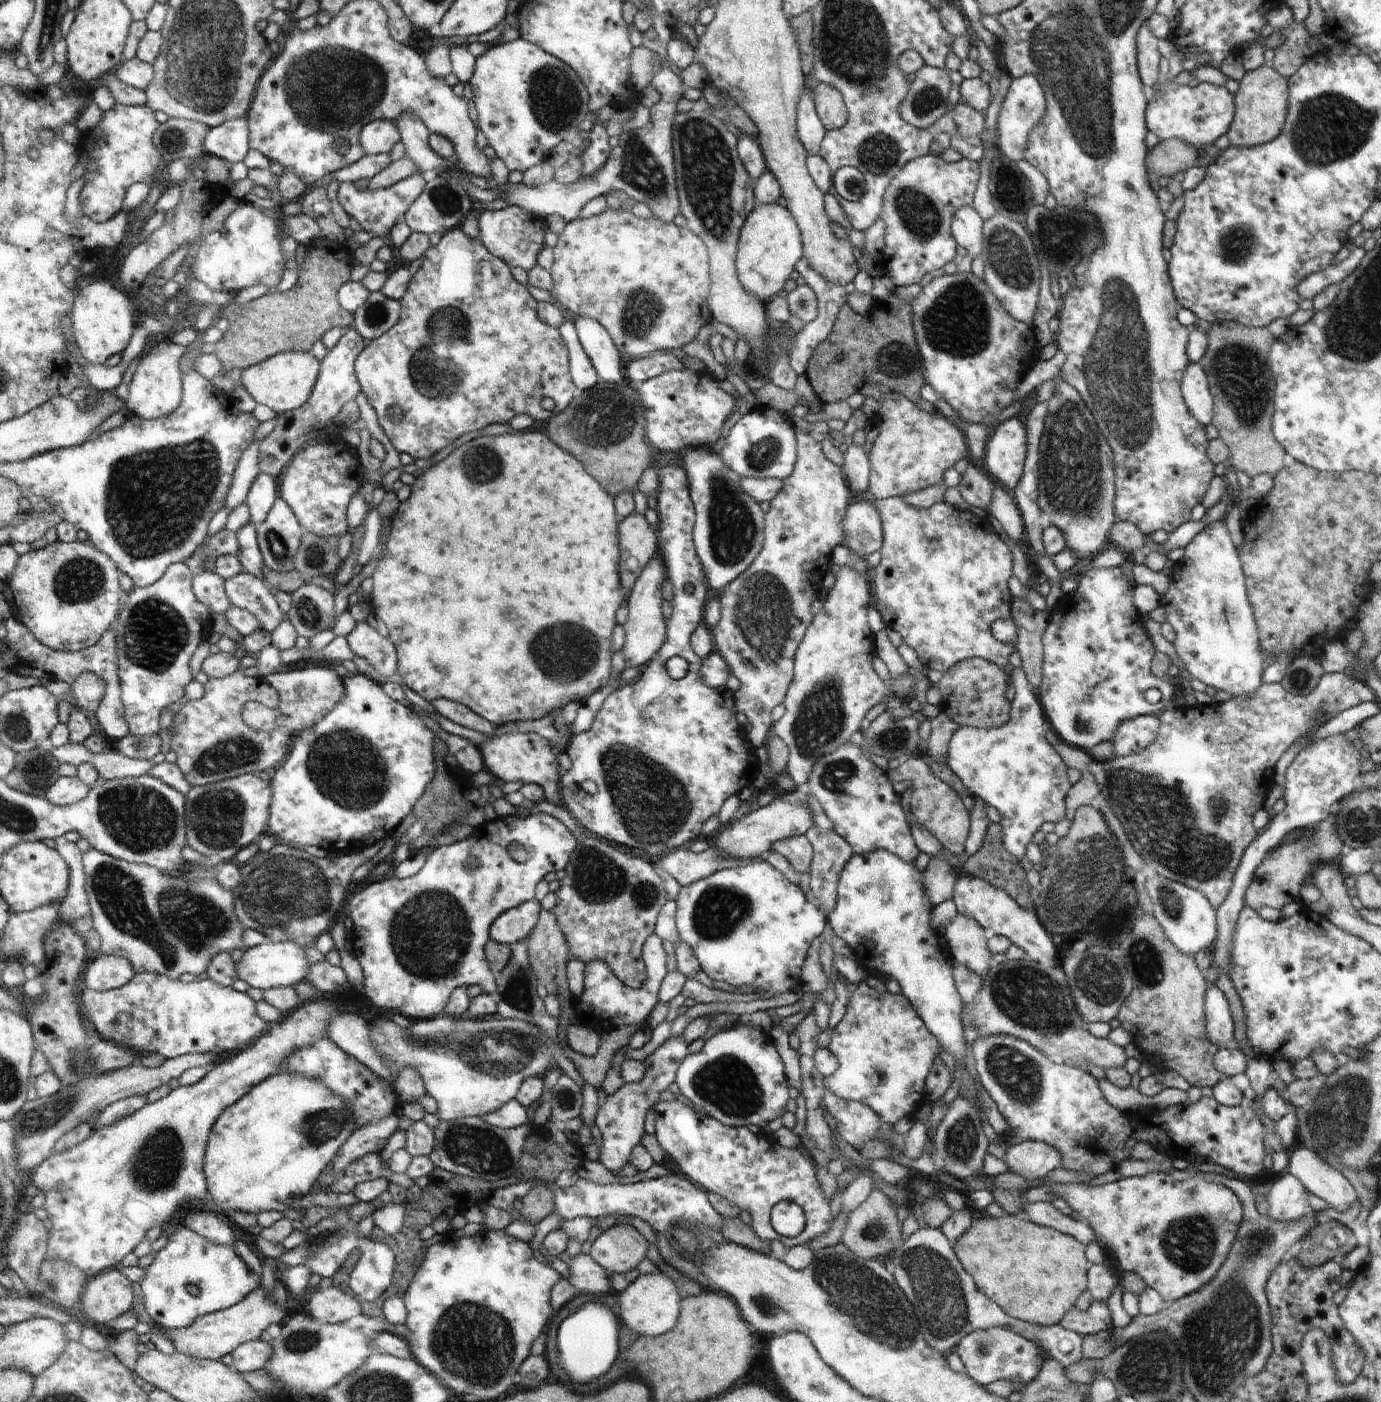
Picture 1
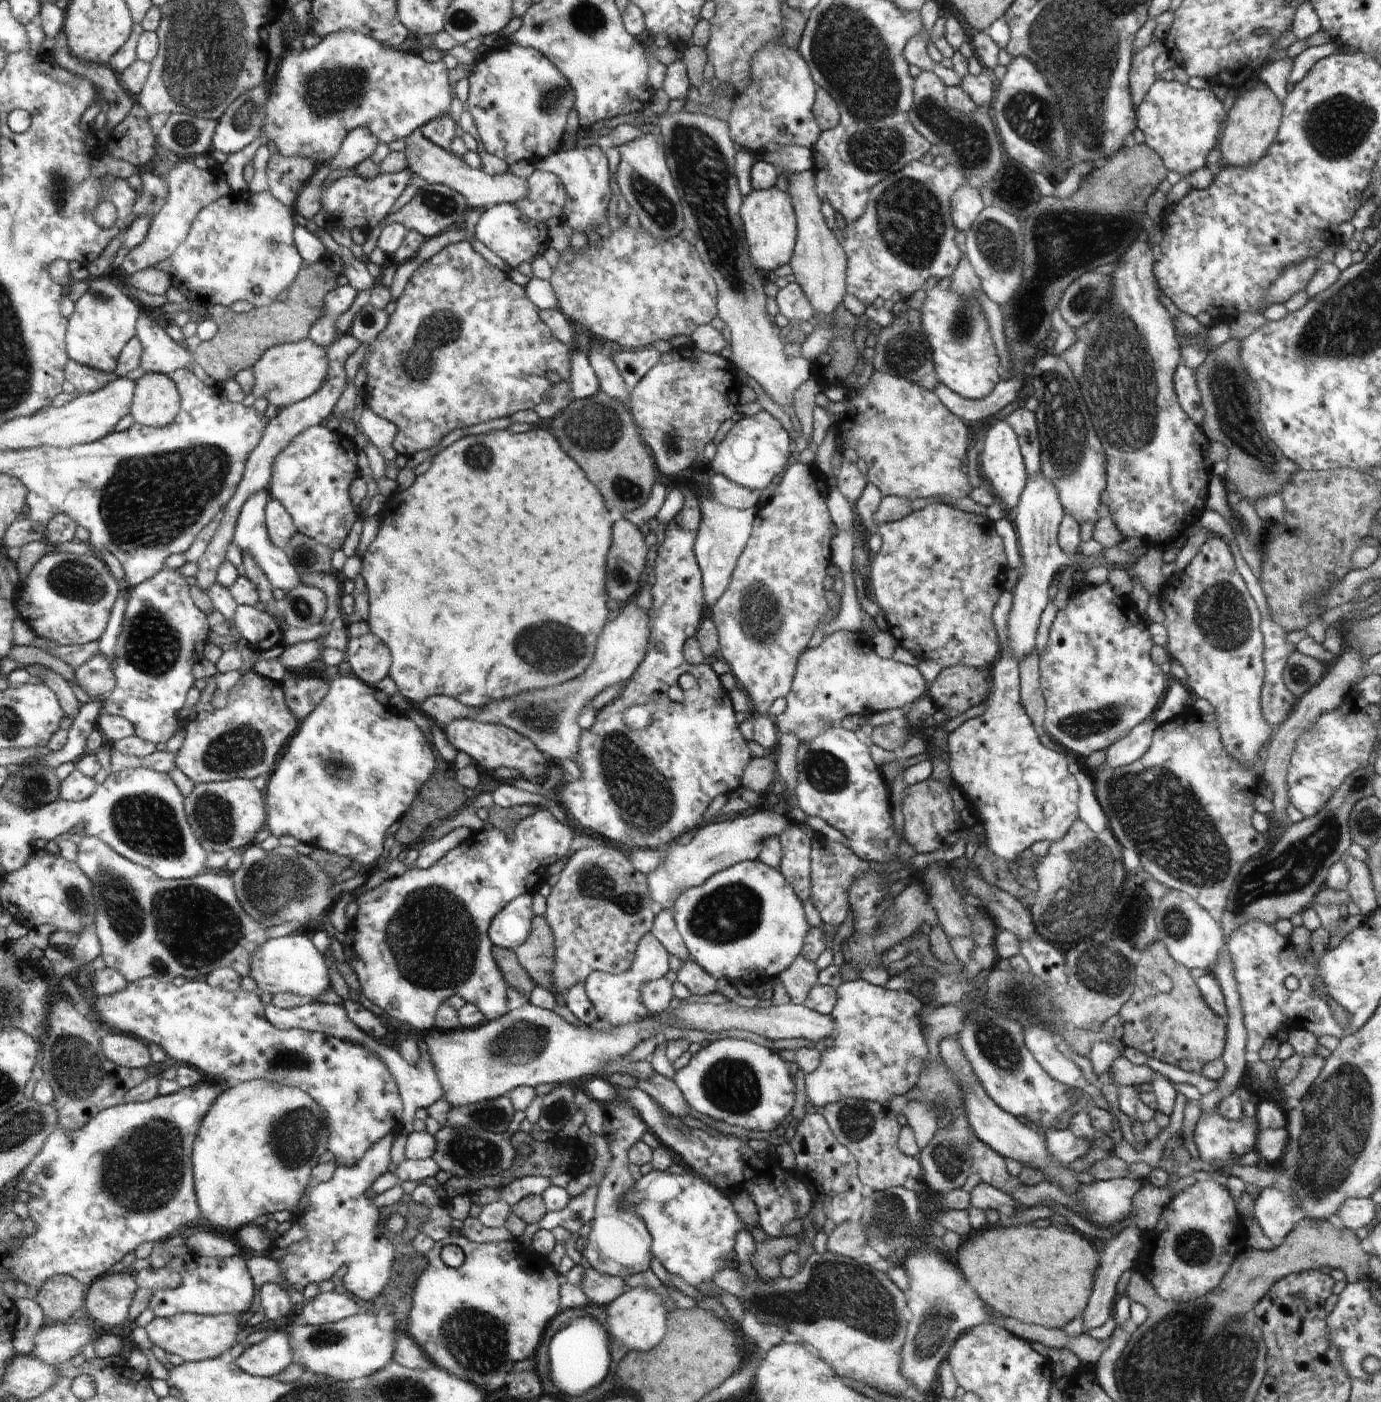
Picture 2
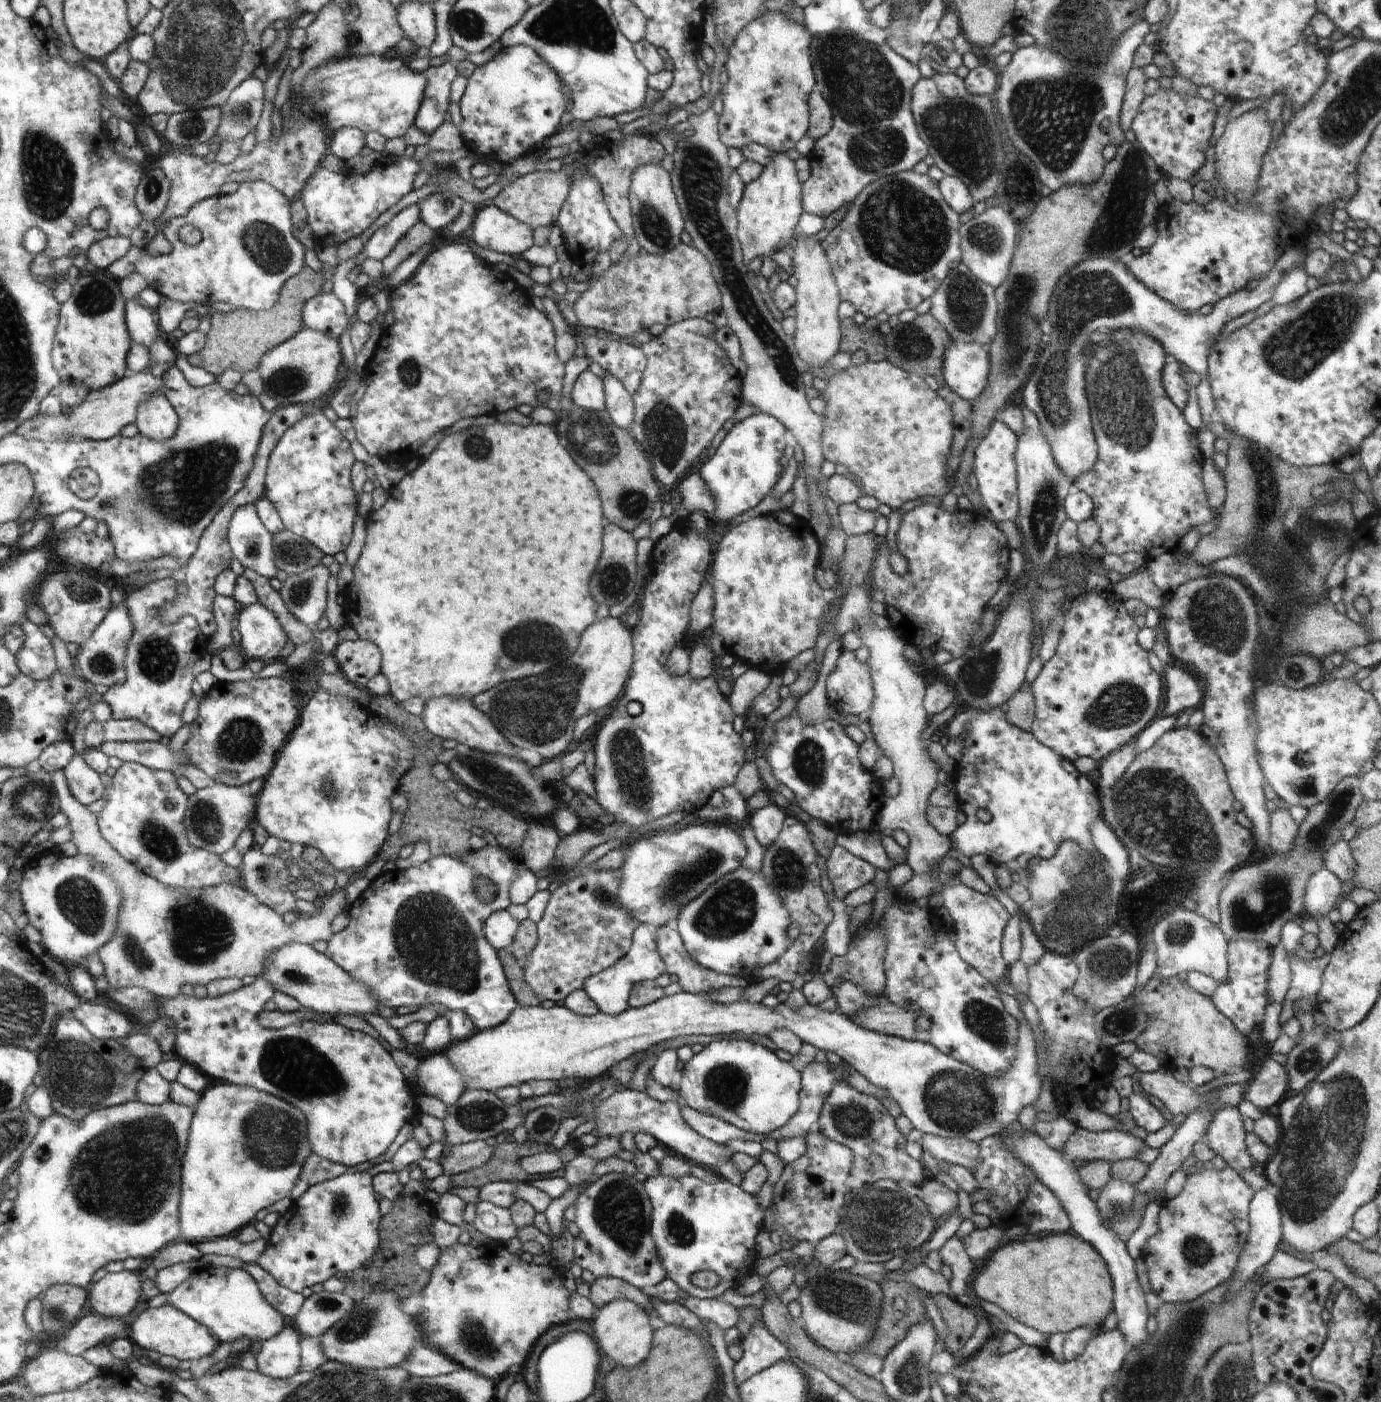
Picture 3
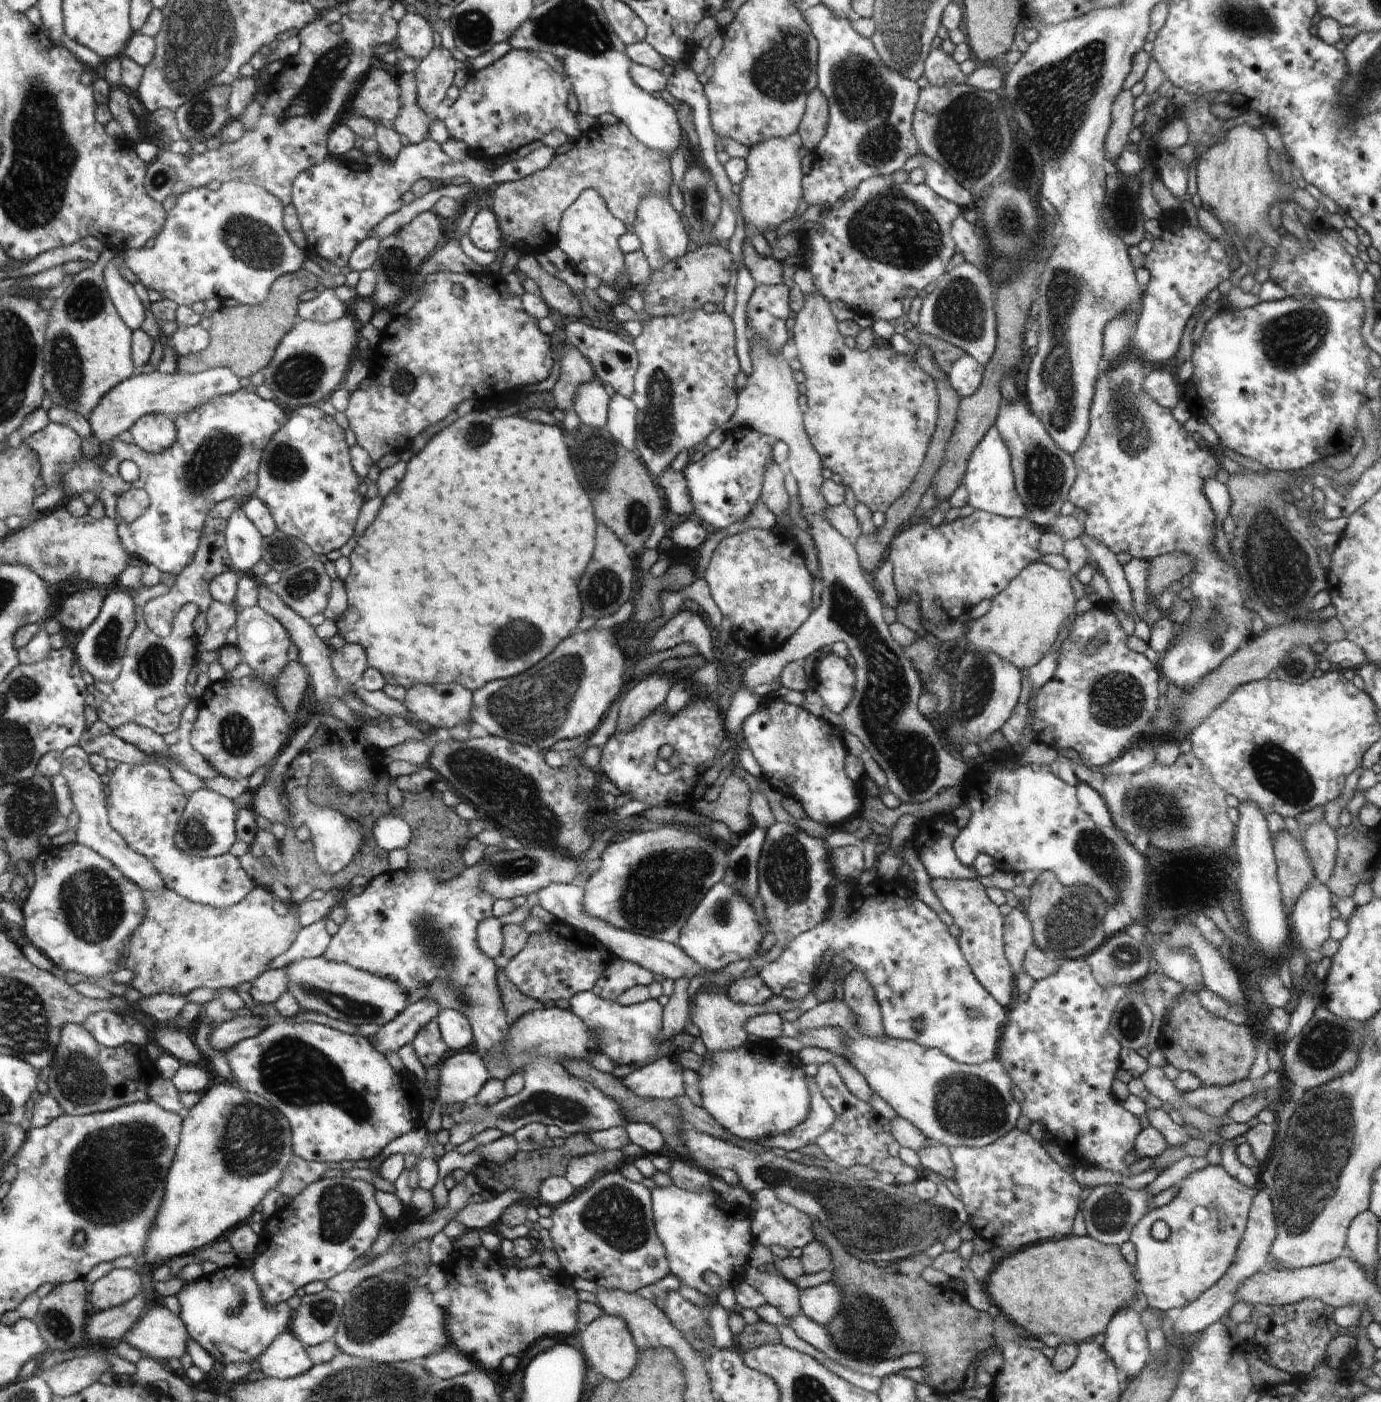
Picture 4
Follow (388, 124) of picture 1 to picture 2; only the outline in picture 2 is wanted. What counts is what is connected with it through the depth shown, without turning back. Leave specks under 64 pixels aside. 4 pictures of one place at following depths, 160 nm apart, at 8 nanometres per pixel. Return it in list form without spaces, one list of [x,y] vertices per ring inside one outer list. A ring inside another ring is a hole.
[[[369,128],[352,129],[343,140],[339,153],[329,162],[330,170],[351,170],[362,160],[370,158],[378,144],[379,139]]]

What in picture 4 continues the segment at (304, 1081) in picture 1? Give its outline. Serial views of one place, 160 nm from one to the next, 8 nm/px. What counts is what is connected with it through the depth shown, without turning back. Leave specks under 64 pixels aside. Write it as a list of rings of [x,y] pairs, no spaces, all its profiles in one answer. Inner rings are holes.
[[[233,1082],[218,1084],[203,1092],[193,1108],[183,1113],[182,1136],[167,1174],[164,1204],[144,1261],[158,1266],[175,1256],[194,1254],[244,1222],[256,1204],[260,1204],[282,1181],[283,1172],[294,1157],[291,1140],[288,1119],[259,1094],[246,1092]]]

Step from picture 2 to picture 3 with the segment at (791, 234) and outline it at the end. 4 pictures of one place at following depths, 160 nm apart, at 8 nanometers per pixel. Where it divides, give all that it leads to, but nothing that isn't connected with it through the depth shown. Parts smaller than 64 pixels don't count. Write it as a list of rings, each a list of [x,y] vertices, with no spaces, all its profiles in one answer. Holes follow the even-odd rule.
[[[776,153],[771,163],[763,167],[761,175],[745,186],[743,197],[735,208],[736,214],[739,214],[738,241],[743,259],[750,263],[754,256],[772,256],[776,250],[788,247],[802,214],[800,196],[803,196],[803,190],[800,190],[800,180],[796,178],[792,158]]]

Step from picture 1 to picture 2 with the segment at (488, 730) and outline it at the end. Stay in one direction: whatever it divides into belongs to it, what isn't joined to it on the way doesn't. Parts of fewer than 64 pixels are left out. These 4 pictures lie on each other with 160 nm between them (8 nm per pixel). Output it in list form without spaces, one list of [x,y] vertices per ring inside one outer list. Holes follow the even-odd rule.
[[[637,596],[628,602],[614,620],[604,625],[596,641],[593,661],[586,674],[578,678],[555,687],[524,691],[515,697],[494,701],[483,707],[469,707],[446,695],[429,696],[415,706],[440,726],[449,725],[460,718],[504,725],[532,739],[551,762],[558,763],[569,758],[577,764],[579,742],[584,731],[576,724],[576,715],[584,704],[593,700],[606,686],[630,682],[650,648],[651,619],[647,610],[638,606],[634,600],[637,600]]]

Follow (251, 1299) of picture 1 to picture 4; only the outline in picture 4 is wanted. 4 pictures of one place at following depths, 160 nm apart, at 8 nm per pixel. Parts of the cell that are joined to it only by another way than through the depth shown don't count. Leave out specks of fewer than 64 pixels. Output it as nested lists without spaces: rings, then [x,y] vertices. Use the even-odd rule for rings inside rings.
[[[157,1305],[150,1308],[134,1328],[130,1329],[124,1341],[158,1360],[180,1358],[186,1354],[188,1344],[187,1326],[184,1323],[168,1307]]]

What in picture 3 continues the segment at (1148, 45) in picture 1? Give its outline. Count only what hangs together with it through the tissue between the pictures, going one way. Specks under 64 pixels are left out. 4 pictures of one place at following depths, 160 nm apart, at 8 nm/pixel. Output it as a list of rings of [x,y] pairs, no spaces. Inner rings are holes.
[[[1134,66],[1129,70],[1125,78],[1124,100],[1119,116],[1119,123],[1123,132],[1131,128],[1141,102],[1145,99],[1144,87],[1147,80],[1143,68]]]

